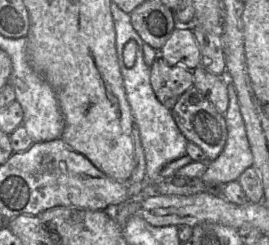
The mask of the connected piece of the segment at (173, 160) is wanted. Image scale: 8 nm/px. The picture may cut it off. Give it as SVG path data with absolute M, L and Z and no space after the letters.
M138 46L137 55L131 70L124 64L127 88L126 97L129 102L134 125L139 129L146 161L146 179L148 182L161 181L161 176L168 178L177 170L193 160L186 154L187 139L178 128L171 110L166 108L156 97L150 83L150 69L144 61L143 49Z

